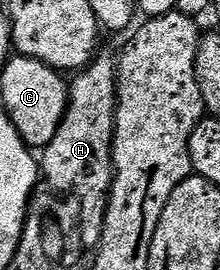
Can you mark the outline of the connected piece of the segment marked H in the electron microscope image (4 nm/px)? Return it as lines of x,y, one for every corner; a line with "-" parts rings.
100,52
90,65
78,70
74,77
75,82
72,80
69,85
67,113
61,119
61,127
57,127
53,143
49,143
41,153
41,177
52,190
67,193
63,195
74,194
82,205
79,233
85,244
95,247
103,234
111,179
115,176
111,145
115,142
116,58

